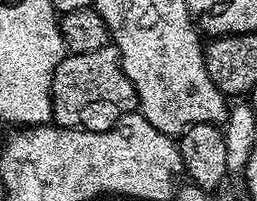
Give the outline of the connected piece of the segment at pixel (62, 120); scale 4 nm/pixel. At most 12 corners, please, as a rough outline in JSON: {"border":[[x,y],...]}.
{"border":[[107,46],[65,55],[52,75],[52,119],[105,132],[137,111]]}

